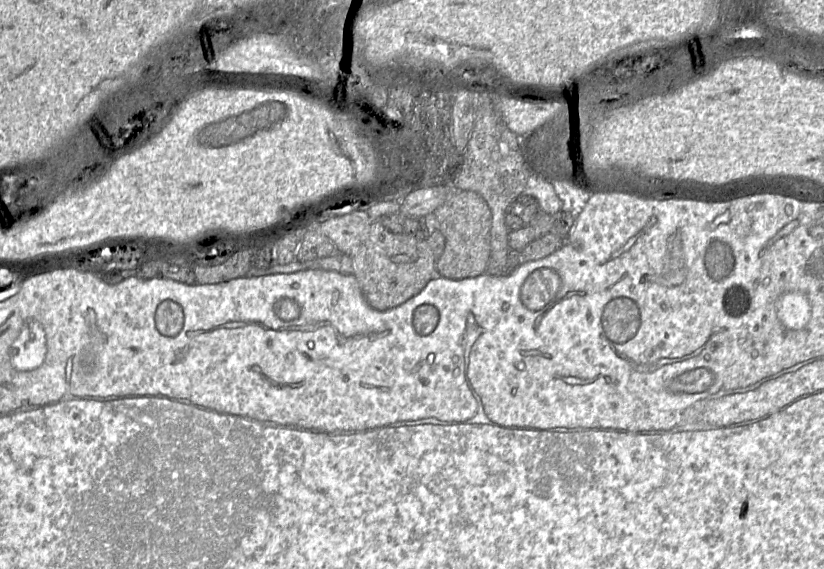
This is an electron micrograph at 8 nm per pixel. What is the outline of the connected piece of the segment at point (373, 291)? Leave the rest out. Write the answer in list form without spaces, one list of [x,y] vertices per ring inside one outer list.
[[[380,220],[371,223],[366,237],[352,254],[347,255],[352,257],[352,275],[357,279],[366,302],[378,311],[385,311],[403,304],[417,295],[431,279],[442,277],[437,274],[437,258],[427,244],[426,239],[418,239],[407,234],[392,233],[382,225]]]

